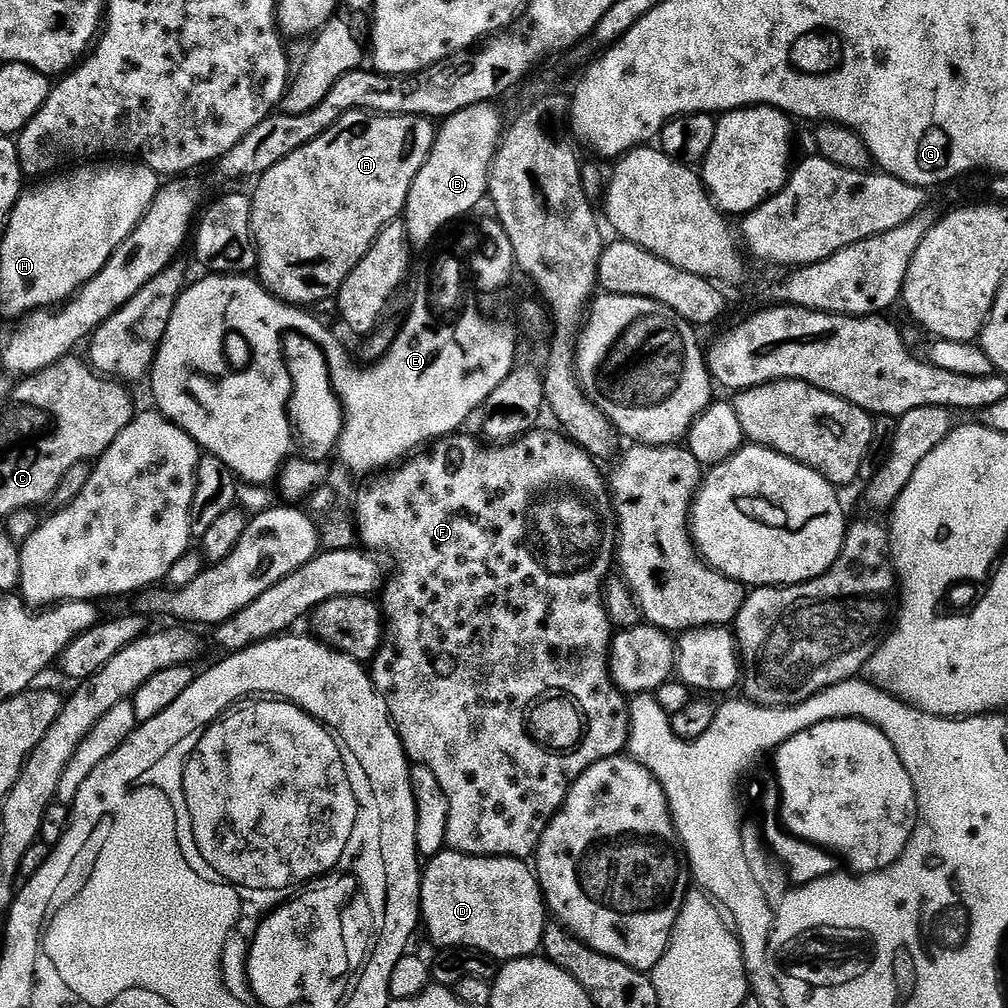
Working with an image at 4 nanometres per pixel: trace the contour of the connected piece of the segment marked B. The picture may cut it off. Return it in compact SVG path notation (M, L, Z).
M491 103L475 104L466 110L458 110L453 116L447 117L439 125L436 141L418 174L414 178L414 186L410 186L408 201L402 213L402 223L408 232L408 241L413 249L424 248L447 224L455 222L459 216L467 212L475 213L480 203L485 203L488 196L488 175L492 169L492 160L496 157L496 149L502 135L500 116Z

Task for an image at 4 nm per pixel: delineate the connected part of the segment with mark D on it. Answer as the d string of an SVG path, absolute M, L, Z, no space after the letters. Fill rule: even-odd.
M451 850L437 853L422 868L420 915L429 938L440 950L473 948L507 962L537 955L544 943L546 905L540 882L525 861L509 856L467 856Z

